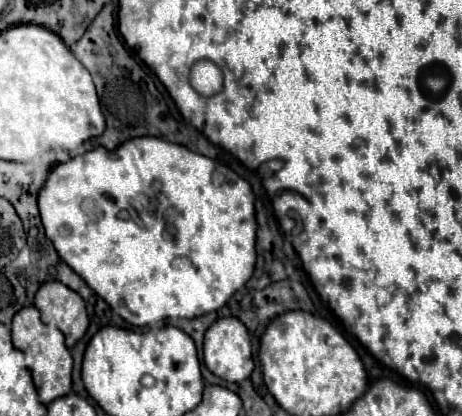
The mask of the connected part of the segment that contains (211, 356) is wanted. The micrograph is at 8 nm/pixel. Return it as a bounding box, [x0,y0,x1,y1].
[202,318,252,382]

